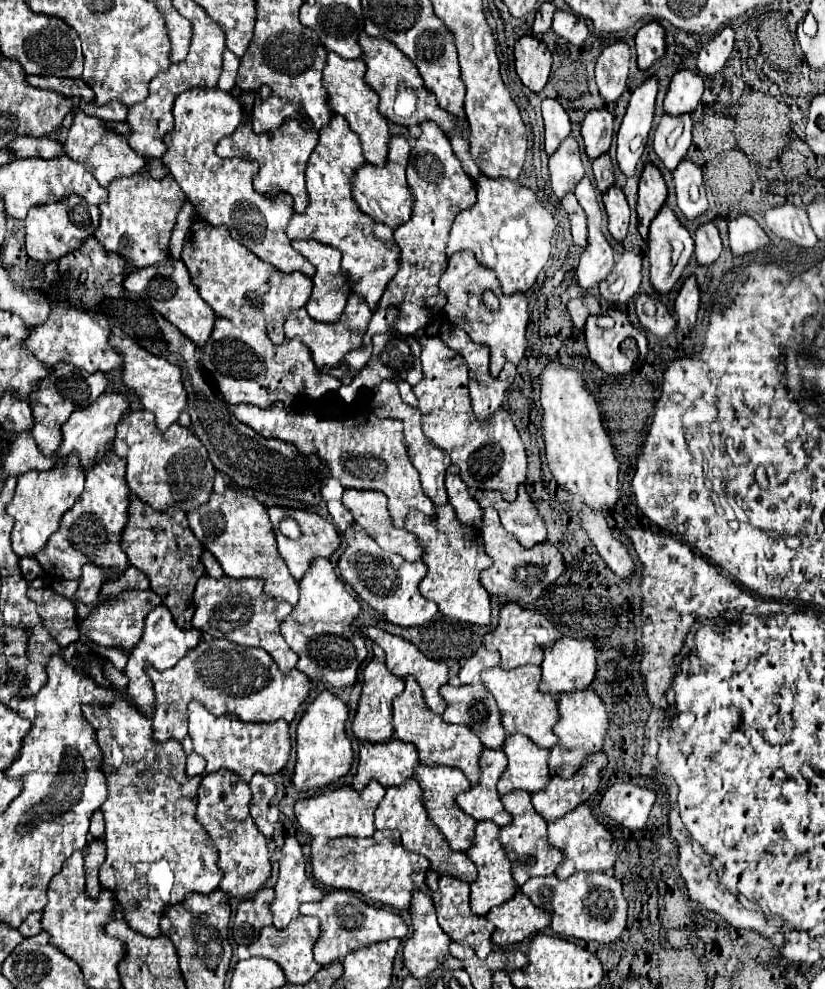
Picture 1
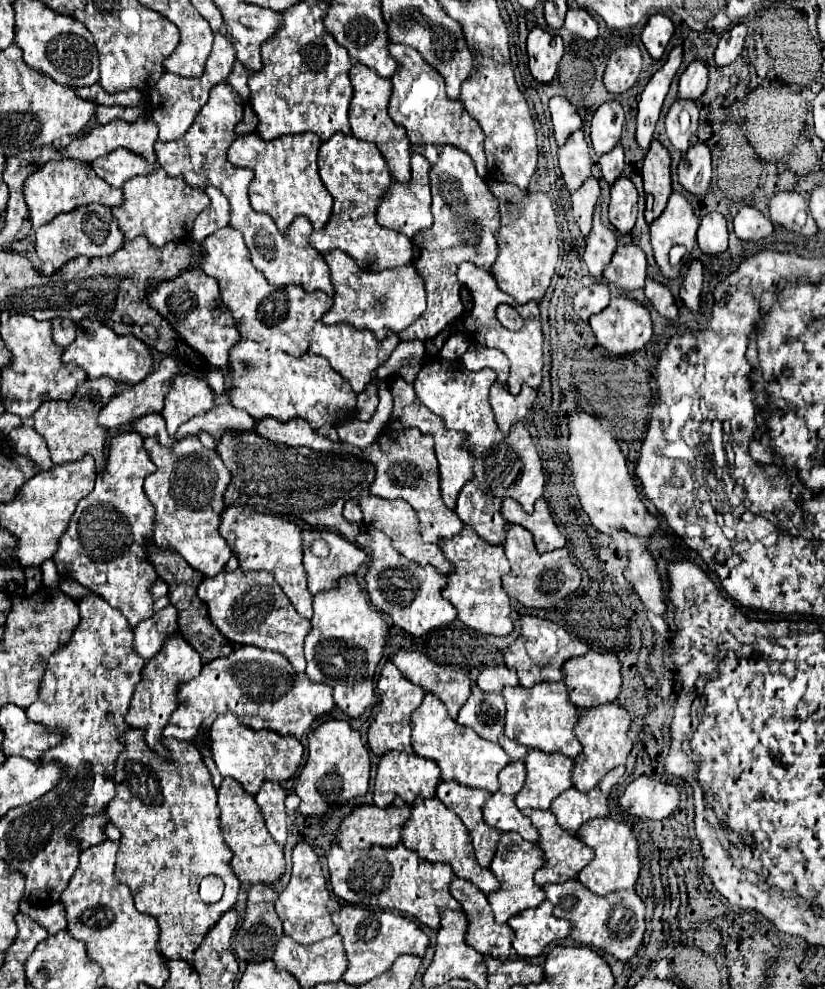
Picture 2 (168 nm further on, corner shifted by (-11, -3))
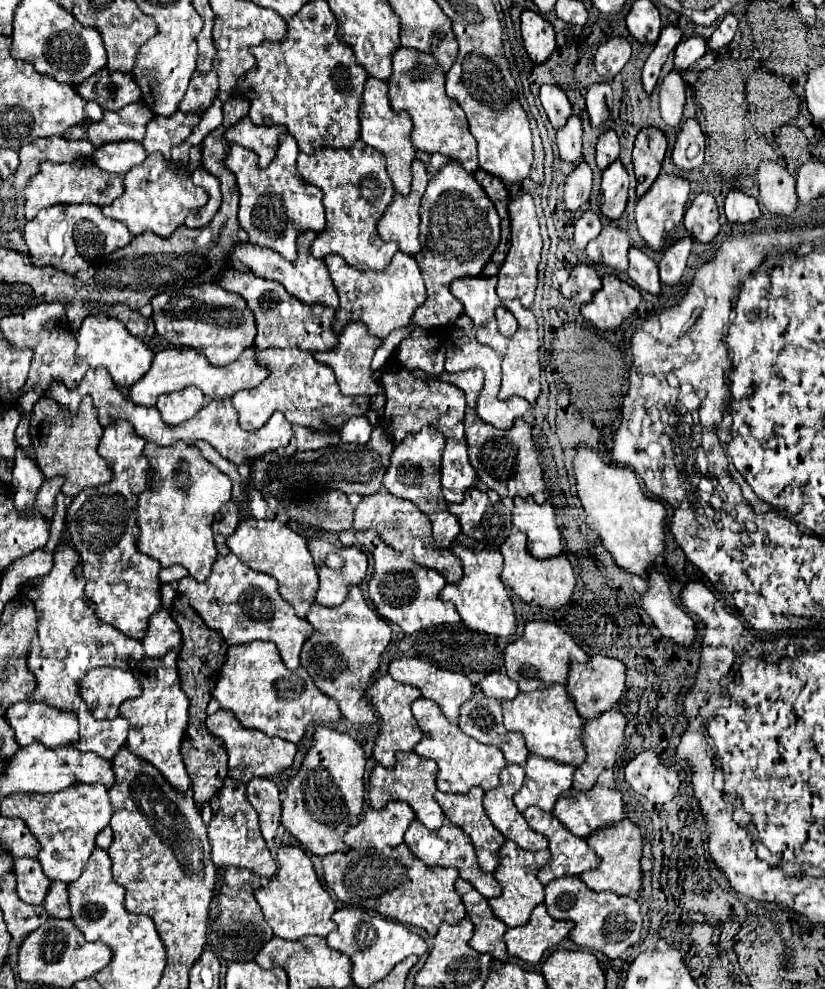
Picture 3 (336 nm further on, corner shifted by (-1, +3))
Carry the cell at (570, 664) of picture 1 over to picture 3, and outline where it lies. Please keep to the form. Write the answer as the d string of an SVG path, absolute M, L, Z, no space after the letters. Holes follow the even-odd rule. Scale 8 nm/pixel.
M594 655L588 663L578 663L578 665L574 663L570 667L566 691L572 697L572 701L576 703L576 709L584 721L596 719L604 711L614 709L618 705L618 701L624 693L624 683L626 683L624 671L626 671L626 667L622 661L612 659L612 657L602 657L602 655Z

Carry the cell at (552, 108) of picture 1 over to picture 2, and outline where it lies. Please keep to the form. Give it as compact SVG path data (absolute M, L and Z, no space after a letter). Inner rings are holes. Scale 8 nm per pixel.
M552 97L550 99L550 115L554 123L554 137L558 147L562 147L570 133L578 131L582 127L582 119L578 111L572 107L572 103L564 97Z

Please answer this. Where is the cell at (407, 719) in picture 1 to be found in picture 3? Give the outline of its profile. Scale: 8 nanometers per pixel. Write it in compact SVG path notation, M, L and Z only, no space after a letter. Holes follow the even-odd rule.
M420 697L412 705L412 713L422 729L422 741L416 745L414 753L438 763L438 791L442 793L468 793L472 787L482 787L484 791L494 789L500 783L500 771L508 765L500 749L482 745L472 737L464 735L458 725L450 725L440 707L434 701Z

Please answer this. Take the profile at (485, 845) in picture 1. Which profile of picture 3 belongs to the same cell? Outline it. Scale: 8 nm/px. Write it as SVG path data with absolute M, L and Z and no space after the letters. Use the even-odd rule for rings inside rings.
M506 841L500 849L500 867L494 871L496 881L502 885L502 895L496 899L490 899L490 907L494 909L496 917L502 919L508 927L520 927L528 923L528 917L532 909L540 903L544 903L544 885L536 877L536 865L546 865L550 859L550 851L524 851L512 841Z

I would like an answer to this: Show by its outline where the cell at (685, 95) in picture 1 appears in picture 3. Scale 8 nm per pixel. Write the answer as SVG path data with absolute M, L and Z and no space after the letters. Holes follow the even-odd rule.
M692 35L678 43L674 53L674 65L678 71L688 69L694 61L698 61L706 53L706 41L700 35Z

